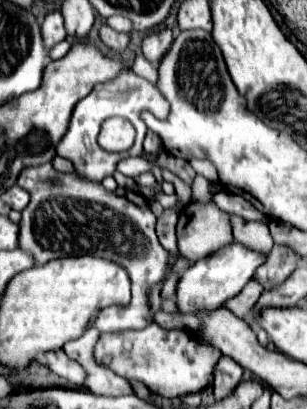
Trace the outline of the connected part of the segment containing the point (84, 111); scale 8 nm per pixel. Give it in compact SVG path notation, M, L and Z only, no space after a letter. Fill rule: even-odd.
M124 69L118 77L114 77L112 81L106 83L98 83L94 85L94 89L90 91L90 95L86 95L82 101L76 103L72 119L70 119L70 127L68 133L62 137L62 141L56 147L56 153L68 161L72 161L76 173L84 179L84 181L94 181L100 183L104 177L112 175L116 171L116 163L120 159L126 157L134 157L134 155L142 155L142 141L146 135L146 125L142 121L142 111L150 111L152 115L156 115L158 119L166 119L168 117L168 101L162 97L162 93L158 91L158 87L154 83L150 83L144 77L138 77L132 69ZM114 115L124 115L124 119L128 119L134 129L136 129L136 141L128 151L120 151L120 153L110 153L104 151L98 145L98 133L100 133L100 125Z

